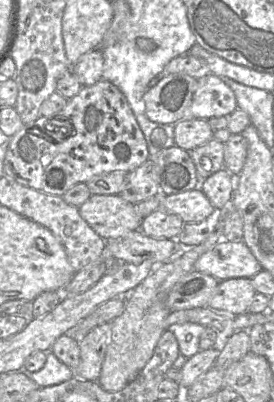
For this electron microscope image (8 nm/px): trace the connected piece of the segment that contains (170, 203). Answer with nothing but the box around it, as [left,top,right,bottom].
[158,189,216,223]

